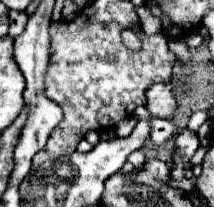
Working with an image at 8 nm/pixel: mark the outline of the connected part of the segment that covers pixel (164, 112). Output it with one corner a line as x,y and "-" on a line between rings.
159,83
147,91
147,109
161,119
171,119
175,113
175,83

